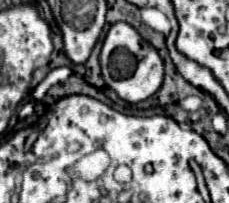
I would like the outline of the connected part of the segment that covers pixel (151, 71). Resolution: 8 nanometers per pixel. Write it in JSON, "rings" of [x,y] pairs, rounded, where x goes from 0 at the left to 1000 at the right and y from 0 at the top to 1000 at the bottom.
{"rings":[[[533,103],[498,113],[454,182],[437,251],[437,330],[463,419],[489,429],[515,458],[515,478],[559,507],[603,507],[672,468],[699,438],[716,379],[716,310],[690,251],[646,202],[629,202],[576,123]]]}

